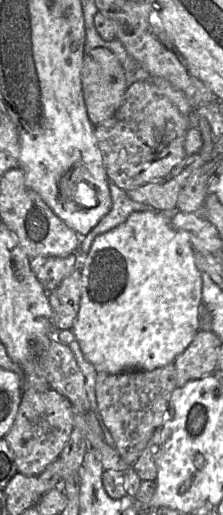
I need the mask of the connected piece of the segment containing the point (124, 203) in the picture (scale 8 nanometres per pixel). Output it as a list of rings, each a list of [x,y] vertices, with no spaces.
[[[110,180],[109,190],[112,200],[111,210],[86,236],[81,236],[78,249],[80,249],[86,255],[89,253],[91,245],[98,235],[108,232],[119,226],[126,221],[126,219],[133,212],[152,209],[148,205],[132,200],[125,190],[119,188]]]

